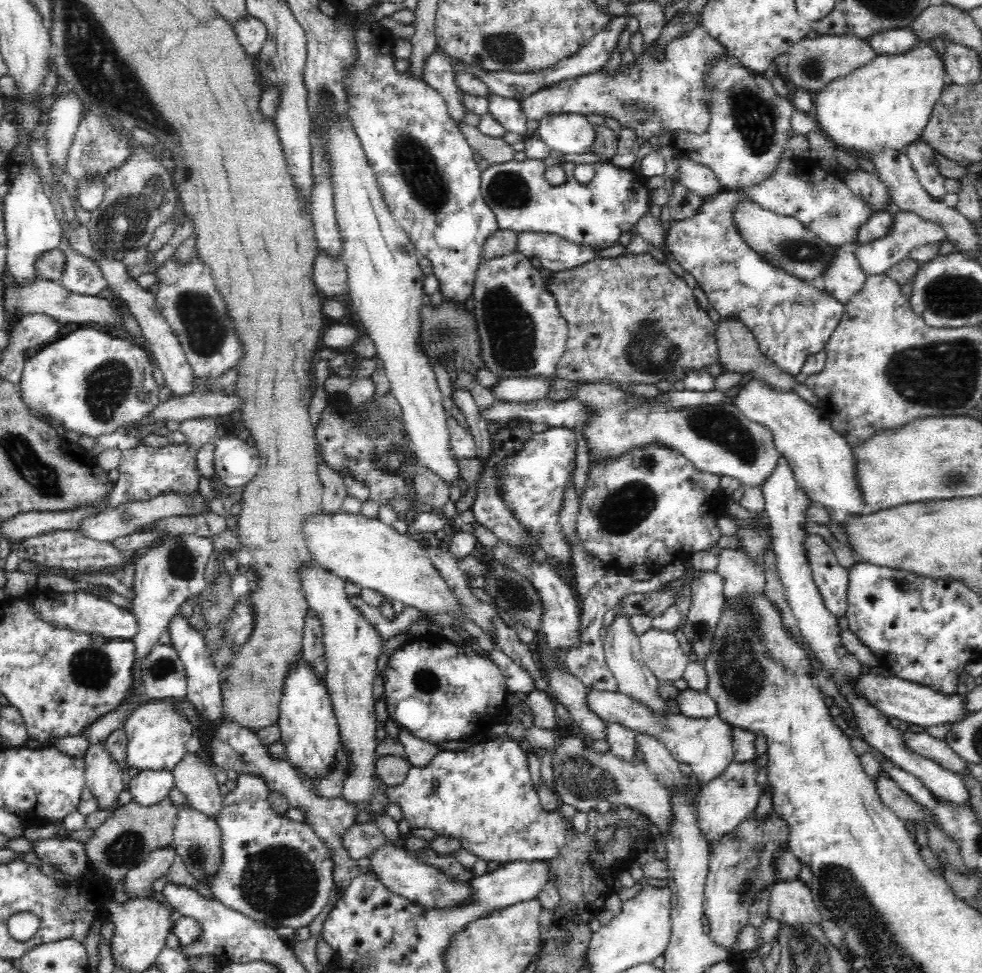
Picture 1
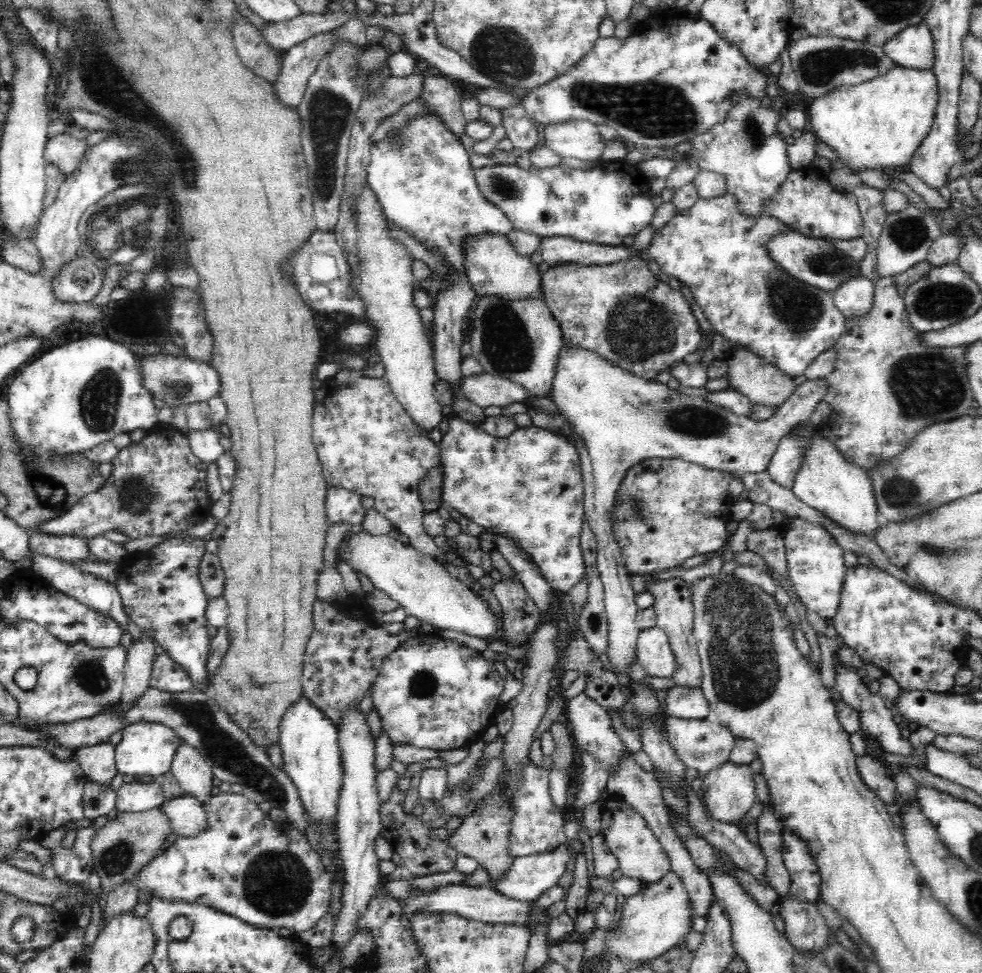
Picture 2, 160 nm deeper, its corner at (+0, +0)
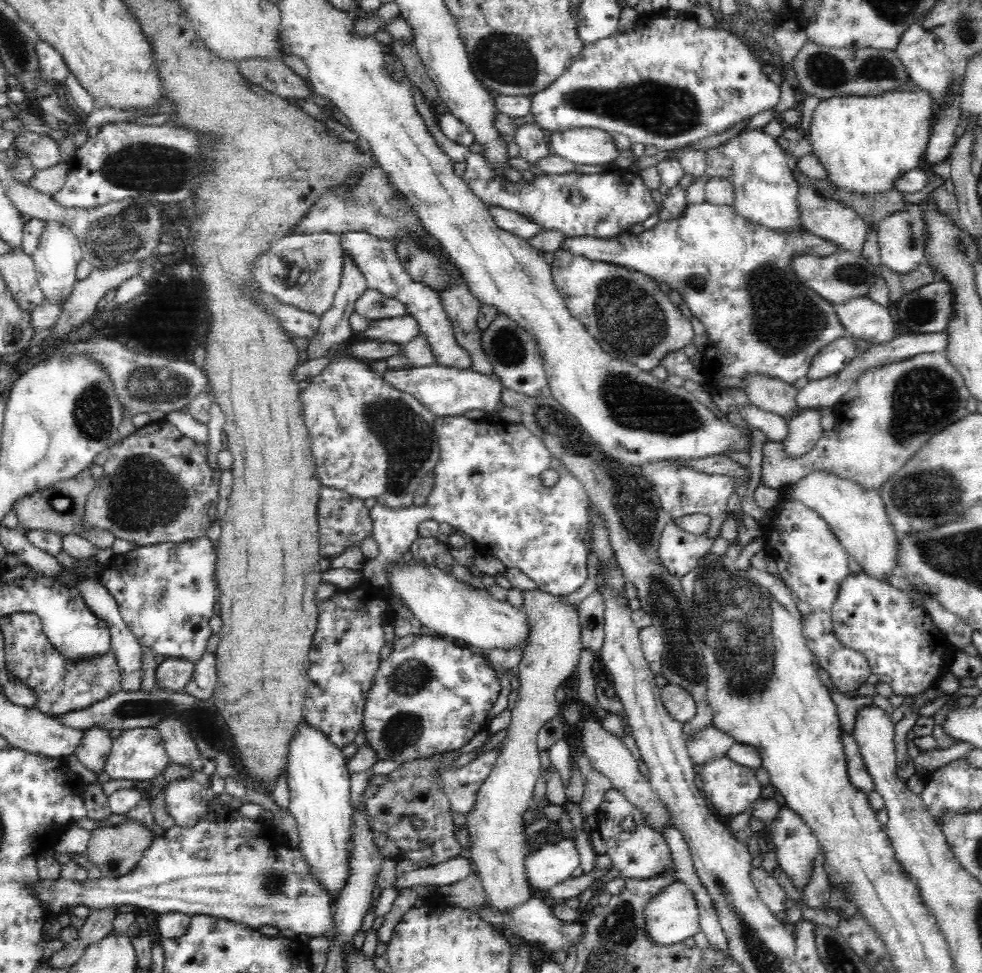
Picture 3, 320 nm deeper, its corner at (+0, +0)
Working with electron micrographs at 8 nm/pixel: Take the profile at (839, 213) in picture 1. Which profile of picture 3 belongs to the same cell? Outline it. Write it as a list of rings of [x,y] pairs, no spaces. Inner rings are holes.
[[[804,185],[799,186],[797,204],[799,205],[799,220],[807,232],[836,245],[836,250],[862,253],[867,226],[852,207],[834,199],[826,199],[822,197],[822,194],[818,196],[812,186]]]

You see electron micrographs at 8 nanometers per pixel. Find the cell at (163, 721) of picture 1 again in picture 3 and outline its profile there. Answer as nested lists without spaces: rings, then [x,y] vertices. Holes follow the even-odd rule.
[[[134,727],[122,731],[113,740],[109,758],[106,760],[104,772],[110,780],[132,780],[136,782],[150,781],[170,765],[165,746],[156,727]]]

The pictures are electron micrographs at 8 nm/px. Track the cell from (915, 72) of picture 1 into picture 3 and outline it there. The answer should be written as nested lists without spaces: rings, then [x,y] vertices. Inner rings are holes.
[[[916,84],[878,95],[834,95],[817,105],[805,137],[812,146],[812,155],[816,156],[826,171],[825,179],[834,187],[844,192],[873,197],[896,189],[894,182],[900,176],[919,168],[931,135],[932,103],[928,91]]]

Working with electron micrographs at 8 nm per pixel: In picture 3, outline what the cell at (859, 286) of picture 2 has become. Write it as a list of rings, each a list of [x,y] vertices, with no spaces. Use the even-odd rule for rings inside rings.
[[[868,297],[850,300],[835,307],[835,311],[846,334],[854,341],[870,342],[874,346],[888,344],[898,336],[889,310]]]

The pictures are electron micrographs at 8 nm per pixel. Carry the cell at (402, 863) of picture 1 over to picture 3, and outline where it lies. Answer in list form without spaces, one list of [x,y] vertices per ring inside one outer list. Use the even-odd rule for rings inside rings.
[[[532,897],[525,903],[514,906],[509,913],[500,913],[498,909],[494,909],[494,906],[492,908],[482,906],[476,913],[478,917],[481,917],[482,921],[486,921],[498,930],[515,933],[525,939],[530,945],[540,944],[546,952],[552,952],[552,954],[562,950],[565,952],[566,957],[570,949],[576,947],[581,941],[583,935],[582,922],[569,923],[556,918],[550,906],[538,898]]]

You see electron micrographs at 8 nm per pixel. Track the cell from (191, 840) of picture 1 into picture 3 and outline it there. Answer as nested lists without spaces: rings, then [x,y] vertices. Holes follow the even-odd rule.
[[[180,778],[164,785],[165,806],[176,825],[195,826],[206,814],[208,803],[216,794],[192,778]]]

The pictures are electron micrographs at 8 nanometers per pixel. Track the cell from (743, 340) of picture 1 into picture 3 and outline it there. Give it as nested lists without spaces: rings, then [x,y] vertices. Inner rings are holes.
[[[750,375],[745,386],[746,394],[754,407],[782,418],[786,418],[786,414],[792,416],[796,411],[796,396],[799,390],[794,385],[762,375]]]

